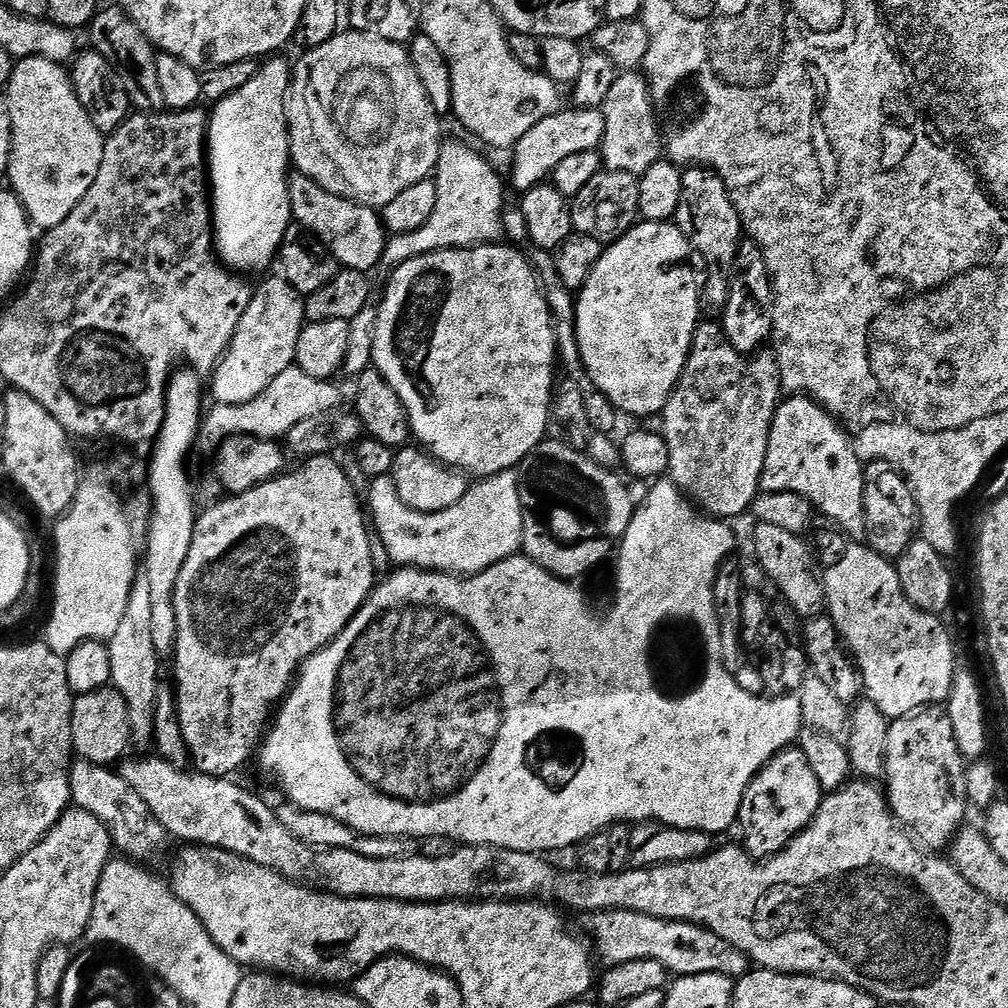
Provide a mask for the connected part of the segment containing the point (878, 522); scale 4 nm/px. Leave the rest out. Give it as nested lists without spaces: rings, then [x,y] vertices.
[[[872,462],[864,470],[864,534],[867,547],[879,556],[899,558],[918,536],[916,499],[907,480],[883,462]]]

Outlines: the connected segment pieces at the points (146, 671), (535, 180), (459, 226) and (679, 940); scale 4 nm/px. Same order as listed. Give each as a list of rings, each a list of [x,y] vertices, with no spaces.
[[[143,574],[137,575],[132,584],[132,593],[126,606],[126,614],[118,622],[111,640],[107,641],[110,654],[111,683],[126,705],[128,726],[133,737],[151,741],[152,708],[158,704],[156,698],[156,663],[158,657],[154,650],[154,638],[150,634],[150,586],[146,586]]]
[[[573,107],[572,112],[561,110],[552,116],[542,118],[538,126],[526,130],[526,134],[511,149],[512,184],[520,194],[529,192],[539,184],[545,183],[552,172],[570,154],[595,152],[602,142],[604,133],[604,113],[594,108]]]
[[[445,143],[436,163],[434,183],[434,214],[430,214],[430,218],[418,230],[393,235],[385,243],[384,260],[392,263],[392,266],[415,261],[442,248],[471,248],[501,239],[502,213],[506,208],[504,188],[495,170],[474,149],[464,144]]]
[[[621,908],[591,913],[587,920],[588,932],[592,935],[591,947],[595,955],[597,952],[608,966],[635,960],[653,960],[662,962],[662,966],[677,977],[722,974],[739,978],[750,971],[750,961],[742,950],[730,946],[726,938],[718,938],[718,934],[700,924],[688,924],[685,920],[663,920]]]

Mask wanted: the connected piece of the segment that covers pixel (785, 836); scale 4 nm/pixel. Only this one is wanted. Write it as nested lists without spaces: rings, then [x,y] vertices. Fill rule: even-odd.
[[[799,746],[785,748],[760,769],[744,791],[735,822],[740,828],[739,843],[753,858],[776,855],[812,821],[821,799],[822,789],[810,762],[806,762],[806,754]]]

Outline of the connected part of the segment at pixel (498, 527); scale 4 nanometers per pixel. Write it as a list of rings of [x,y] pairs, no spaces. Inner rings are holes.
[[[515,471],[499,472],[497,476],[473,483],[458,503],[450,506],[450,510],[441,512],[410,510],[406,502],[398,498],[391,475],[379,476],[371,481],[370,487],[368,504],[366,500],[370,524],[378,537],[379,547],[380,544],[384,547],[385,554],[396,566],[466,577],[484,572],[521,551],[524,542],[524,505],[520,492],[522,484]]]

